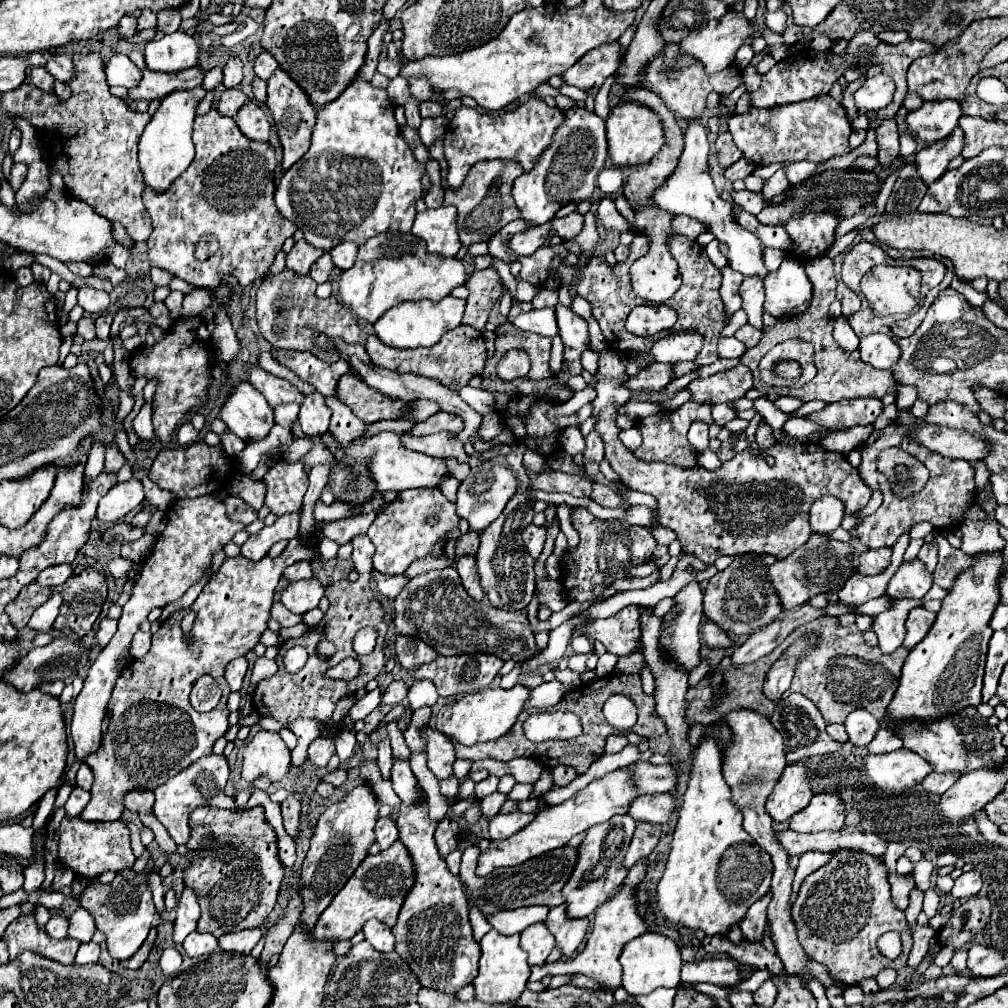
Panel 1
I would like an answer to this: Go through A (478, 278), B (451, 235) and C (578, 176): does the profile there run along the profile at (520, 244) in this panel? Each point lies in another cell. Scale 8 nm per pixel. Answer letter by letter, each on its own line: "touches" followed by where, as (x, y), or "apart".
A: apart
B: apart
C: touches (538, 226)

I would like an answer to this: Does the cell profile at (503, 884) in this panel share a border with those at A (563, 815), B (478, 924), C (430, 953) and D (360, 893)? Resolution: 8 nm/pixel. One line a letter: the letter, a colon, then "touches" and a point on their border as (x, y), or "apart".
A: touches (517, 865)
B: touches (479, 909)
C: touches (464, 890)
D: apart

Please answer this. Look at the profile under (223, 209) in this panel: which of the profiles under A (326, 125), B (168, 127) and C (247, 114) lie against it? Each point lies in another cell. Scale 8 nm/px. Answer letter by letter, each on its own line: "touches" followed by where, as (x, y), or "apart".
A: touches (279, 211)
B: touches (187, 166)
C: touches (246, 135)

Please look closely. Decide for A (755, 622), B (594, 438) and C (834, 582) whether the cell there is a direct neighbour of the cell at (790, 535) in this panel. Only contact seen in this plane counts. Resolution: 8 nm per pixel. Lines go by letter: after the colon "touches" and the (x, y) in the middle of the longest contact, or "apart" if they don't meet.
A: touches (746, 552)
B: touches (603, 441)
C: touches (796, 547)

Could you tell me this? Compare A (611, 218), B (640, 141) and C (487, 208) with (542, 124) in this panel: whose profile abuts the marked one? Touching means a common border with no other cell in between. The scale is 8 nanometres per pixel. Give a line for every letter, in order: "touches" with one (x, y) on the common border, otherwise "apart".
A: apart
B: apart
C: touches (483, 160)

